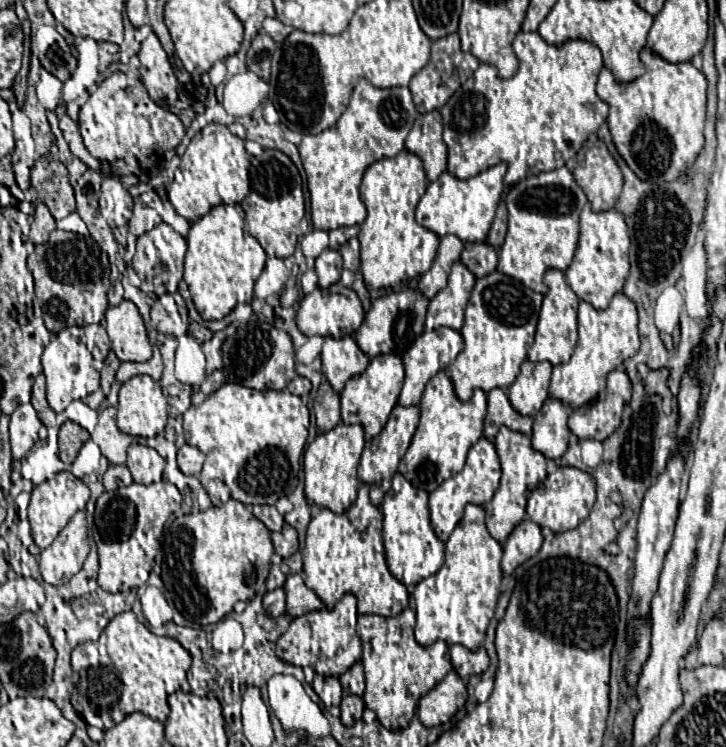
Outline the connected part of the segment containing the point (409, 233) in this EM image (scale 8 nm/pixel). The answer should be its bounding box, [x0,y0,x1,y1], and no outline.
[359,149,439,287]

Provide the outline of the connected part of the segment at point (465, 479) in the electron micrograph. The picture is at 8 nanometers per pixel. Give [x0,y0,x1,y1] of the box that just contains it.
[429,437,501,541]

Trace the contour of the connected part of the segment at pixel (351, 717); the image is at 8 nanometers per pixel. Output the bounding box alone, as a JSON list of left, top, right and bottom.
[341,695,365,727]

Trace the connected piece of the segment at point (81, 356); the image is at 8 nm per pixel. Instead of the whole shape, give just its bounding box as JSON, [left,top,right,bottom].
[41,327,99,413]

